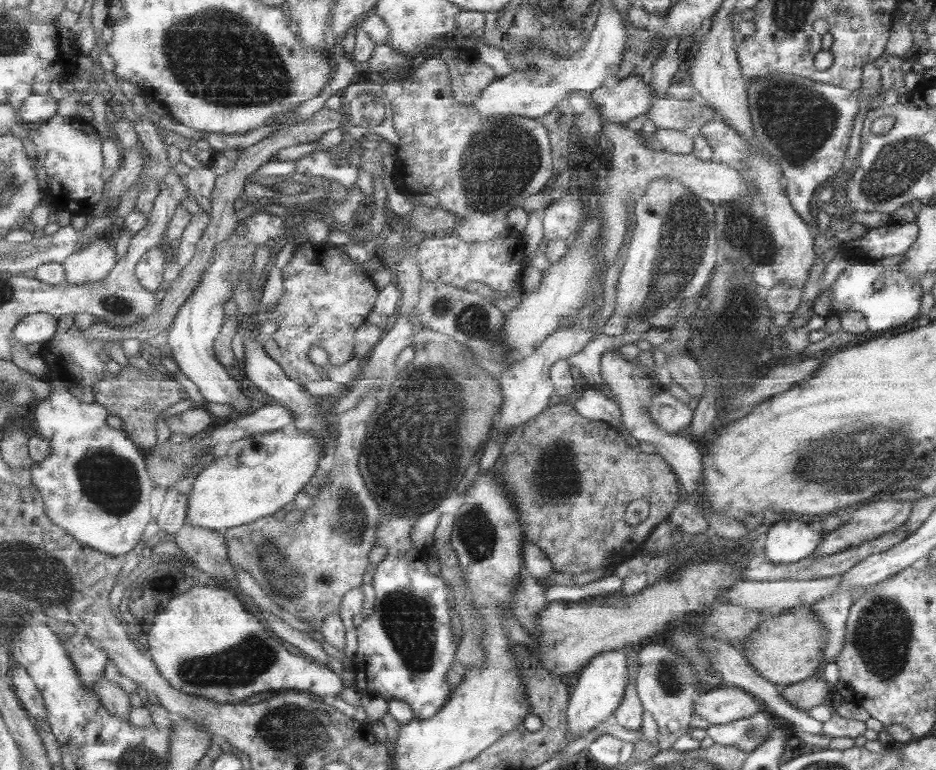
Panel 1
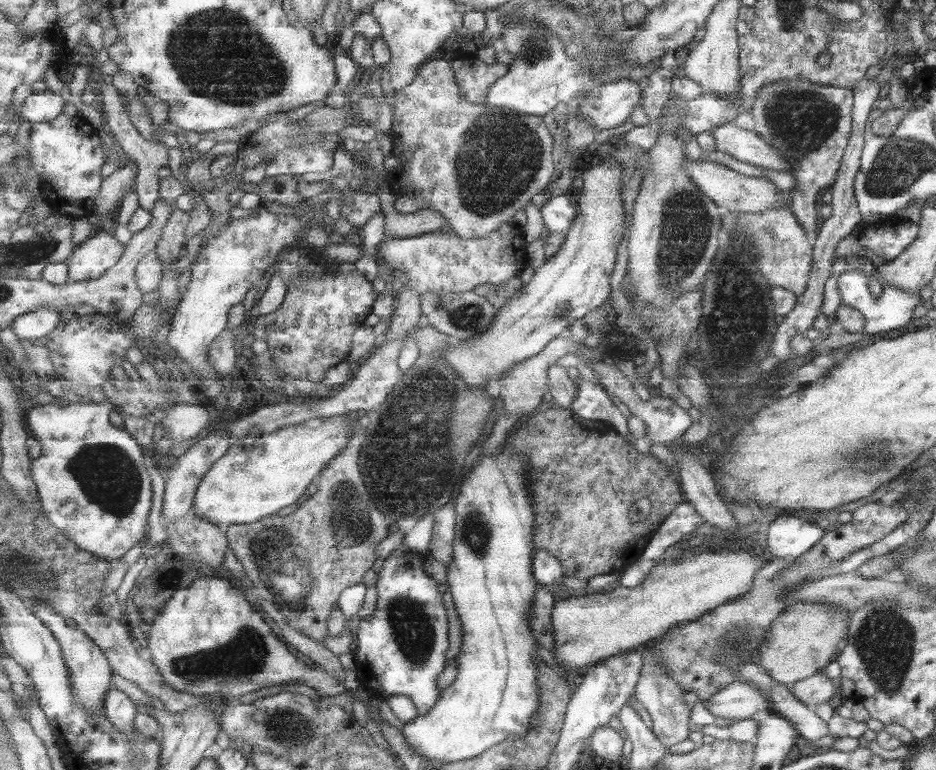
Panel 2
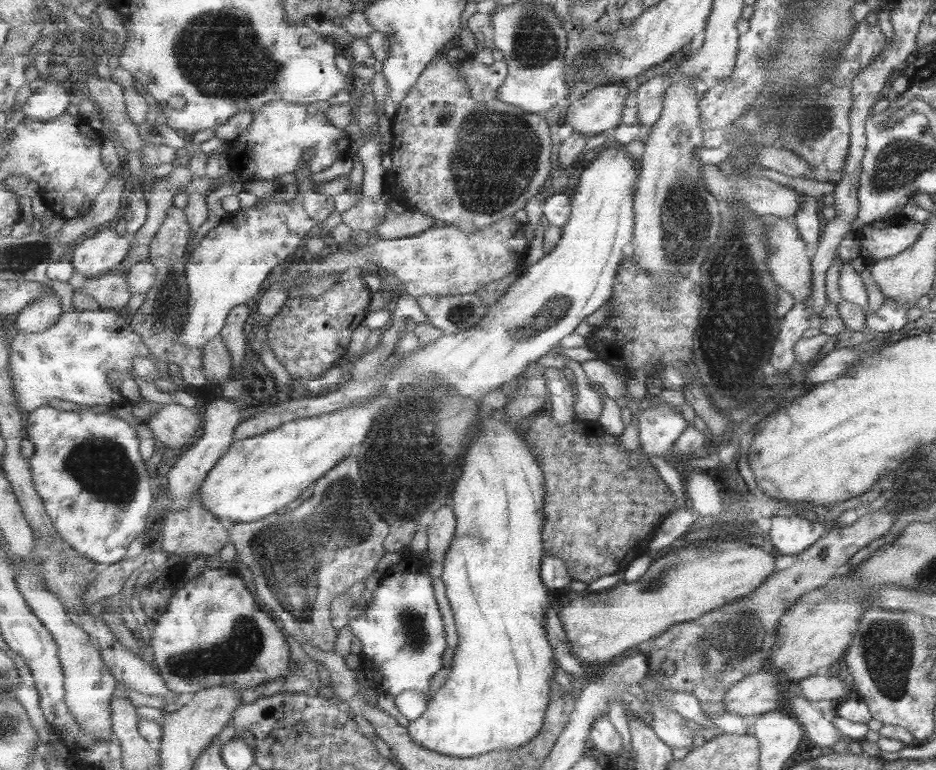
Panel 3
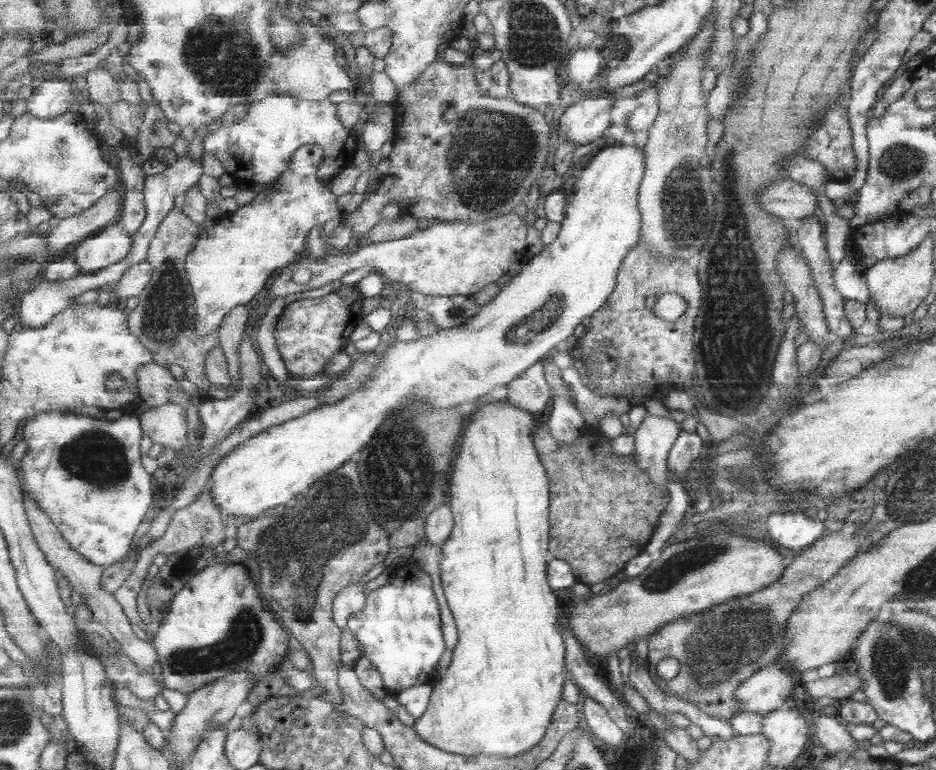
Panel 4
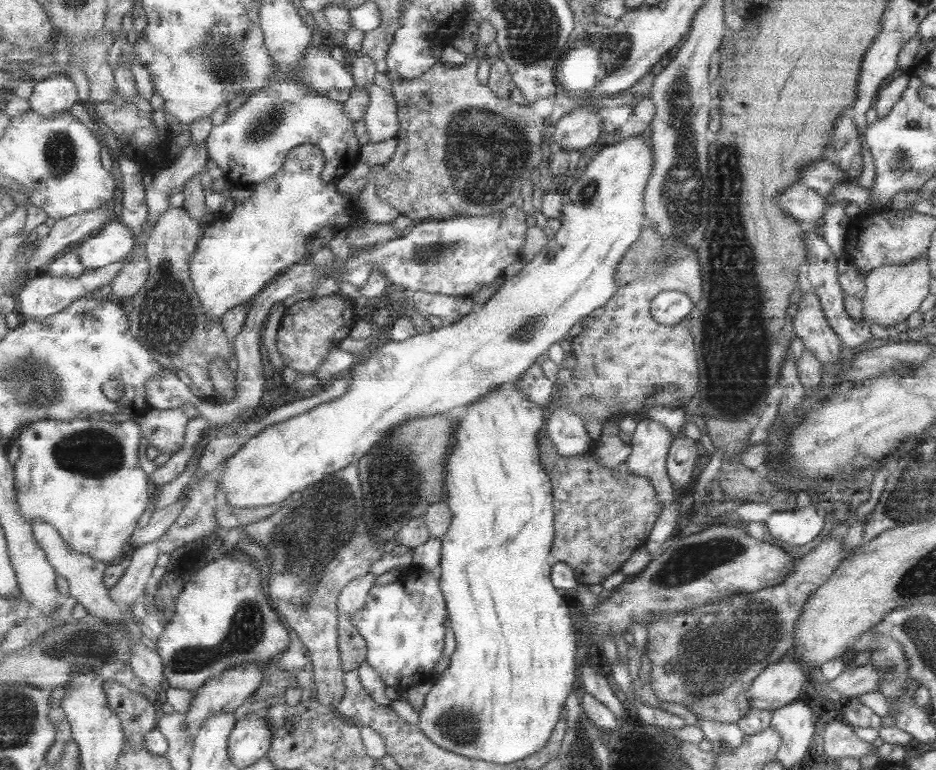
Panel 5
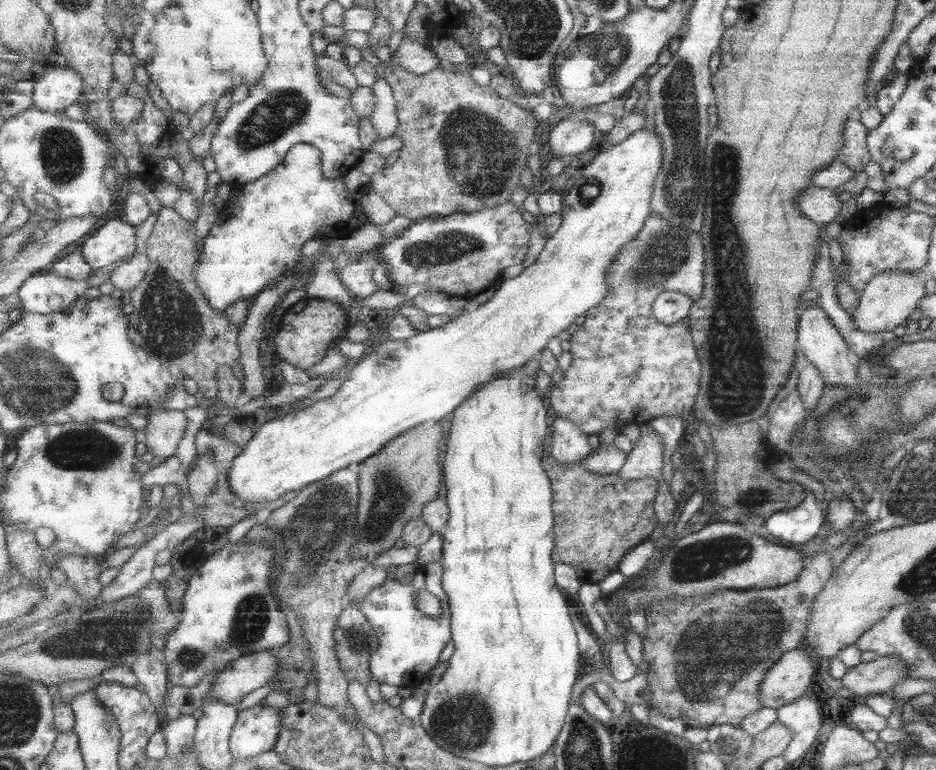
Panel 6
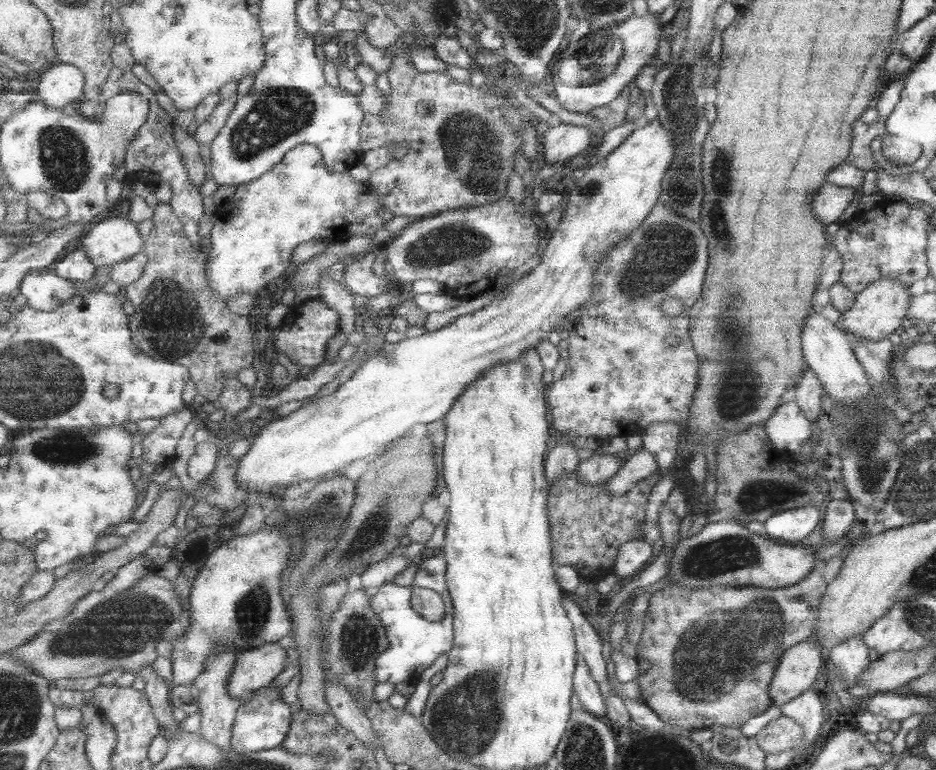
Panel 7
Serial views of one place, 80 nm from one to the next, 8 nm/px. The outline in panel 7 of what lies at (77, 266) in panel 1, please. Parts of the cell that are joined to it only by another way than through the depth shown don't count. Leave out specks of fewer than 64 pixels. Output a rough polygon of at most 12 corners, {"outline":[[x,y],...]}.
{"outline":[[109,217],[87,231],[84,252],[96,267],[140,254],[139,226]]}

